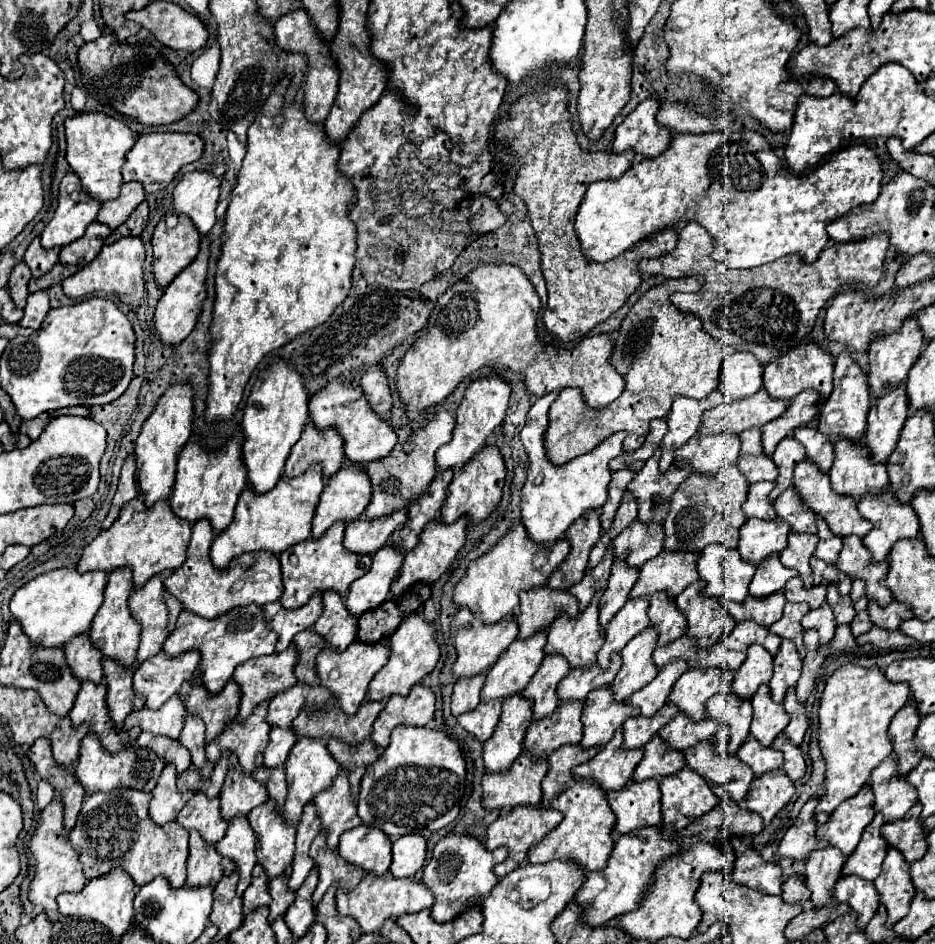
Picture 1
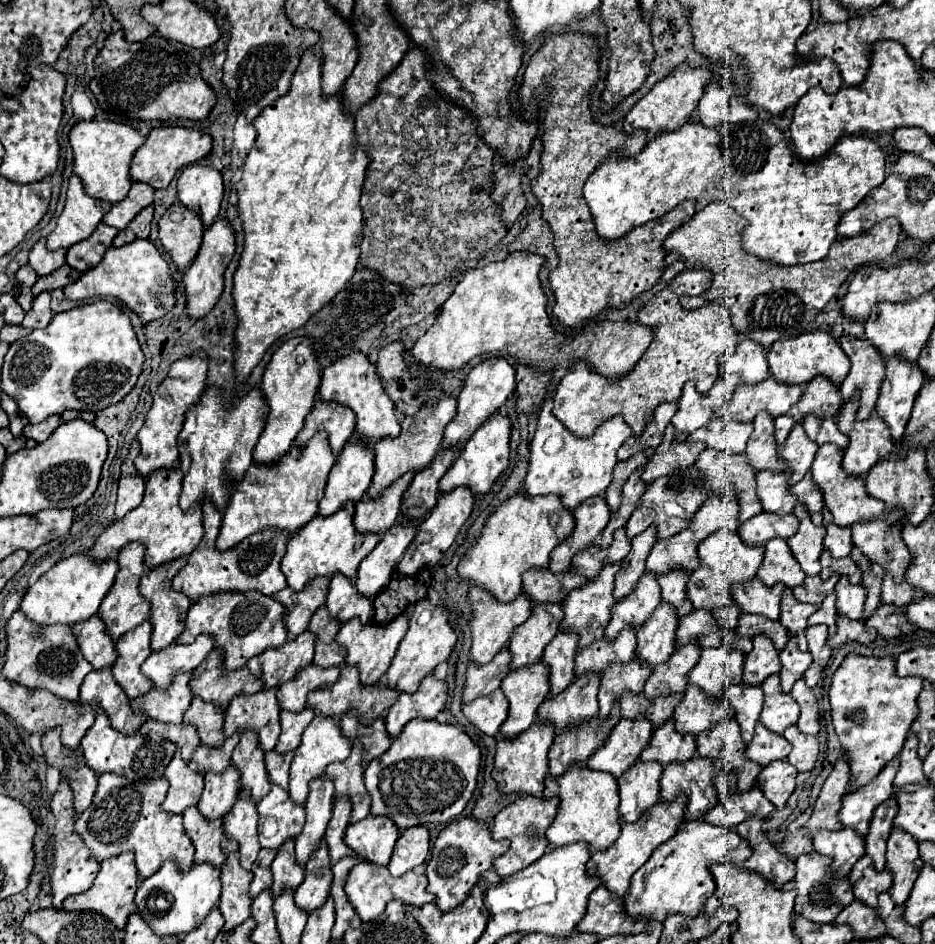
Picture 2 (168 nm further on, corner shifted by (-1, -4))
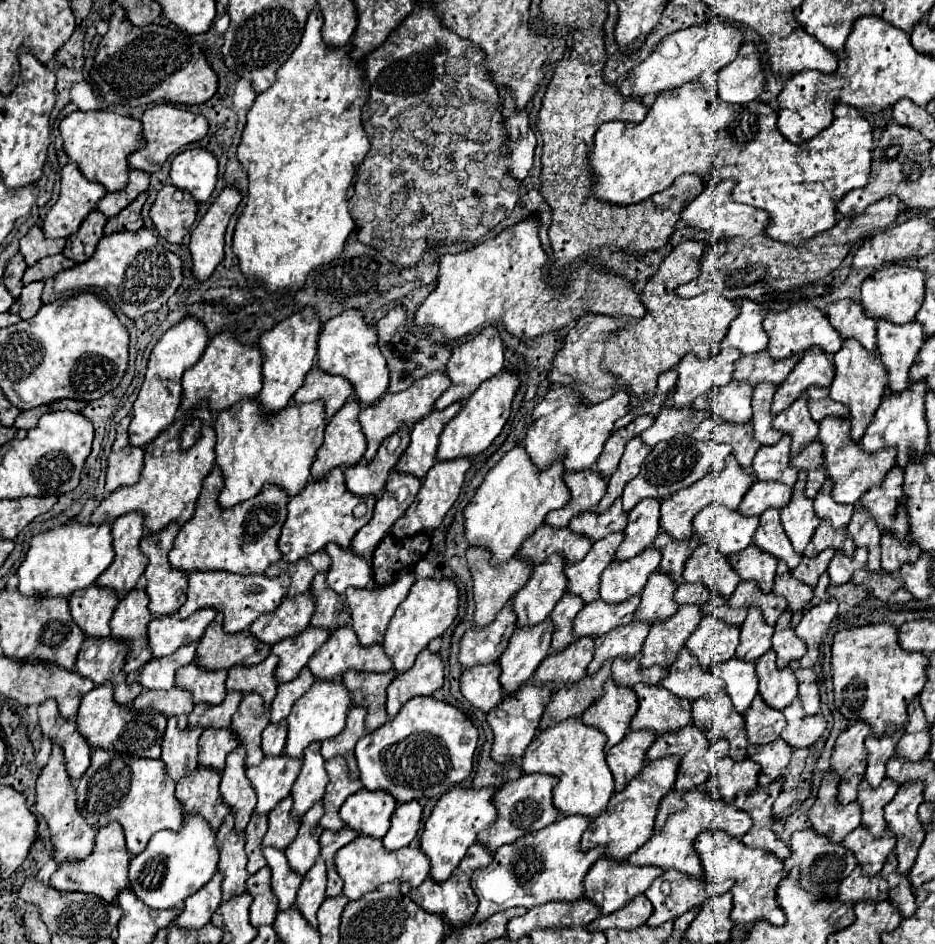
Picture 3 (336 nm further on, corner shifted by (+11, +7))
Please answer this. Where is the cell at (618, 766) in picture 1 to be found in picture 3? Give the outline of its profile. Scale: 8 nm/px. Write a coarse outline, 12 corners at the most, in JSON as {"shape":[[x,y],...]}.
{"shape":[[607,679],[583,721],[607,735],[607,749],[629,731],[633,689]]}

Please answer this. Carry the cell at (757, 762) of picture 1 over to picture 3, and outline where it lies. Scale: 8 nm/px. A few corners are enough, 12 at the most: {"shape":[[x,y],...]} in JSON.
{"shape":[[761,695],[743,713],[749,743],[775,741],[787,725]]}

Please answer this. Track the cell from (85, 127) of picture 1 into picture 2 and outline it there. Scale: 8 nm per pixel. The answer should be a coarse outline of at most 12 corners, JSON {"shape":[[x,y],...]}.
{"shape":[[97,120],[69,132],[73,170],[95,200],[121,202],[145,138]]}

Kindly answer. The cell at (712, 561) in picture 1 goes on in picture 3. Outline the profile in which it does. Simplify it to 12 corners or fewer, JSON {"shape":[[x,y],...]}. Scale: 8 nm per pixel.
{"shape":[[719,503],[693,519],[701,543],[723,555],[753,541],[759,517]]}

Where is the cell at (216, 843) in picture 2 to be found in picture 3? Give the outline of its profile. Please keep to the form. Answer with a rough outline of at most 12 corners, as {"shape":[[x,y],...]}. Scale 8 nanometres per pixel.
{"shape":[[197,767],[177,781],[185,813],[215,831],[229,813],[221,773]]}

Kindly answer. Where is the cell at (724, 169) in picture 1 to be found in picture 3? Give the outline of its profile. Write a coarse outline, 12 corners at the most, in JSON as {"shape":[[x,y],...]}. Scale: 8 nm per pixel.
{"shape":[[691,81],[641,123],[599,125],[593,195],[633,205],[679,175],[803,245],[871,171],[869,121],[837,105],[799,145],[769,103]]}

